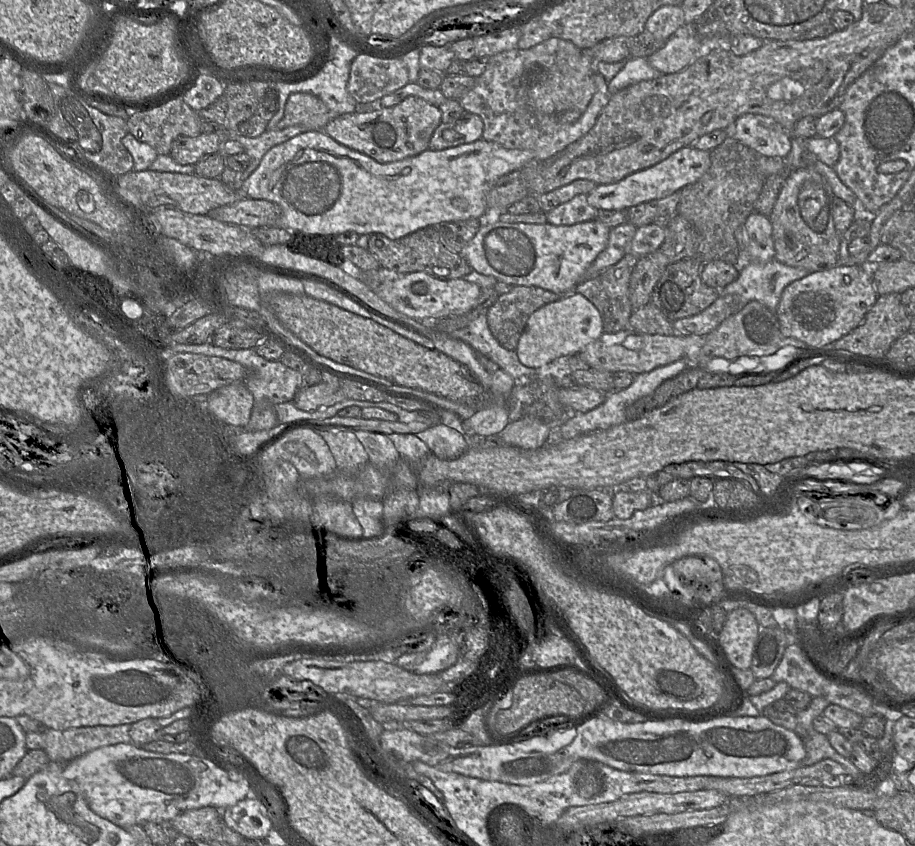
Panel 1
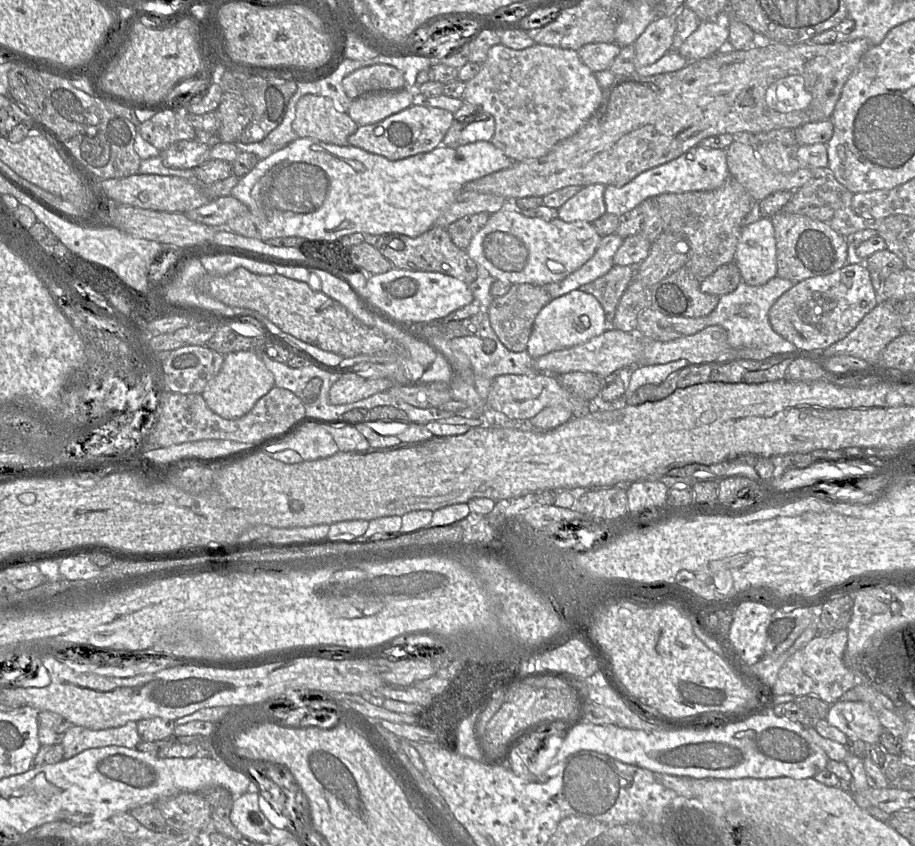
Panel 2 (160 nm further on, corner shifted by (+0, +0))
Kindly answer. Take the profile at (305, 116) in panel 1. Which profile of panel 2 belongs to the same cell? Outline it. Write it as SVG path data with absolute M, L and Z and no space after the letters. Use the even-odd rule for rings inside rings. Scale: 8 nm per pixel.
M313 94L299 99L292 123L299 138L315 138L338 146L349 145L348 137L357 127L347 113L335 109L330 98Z

